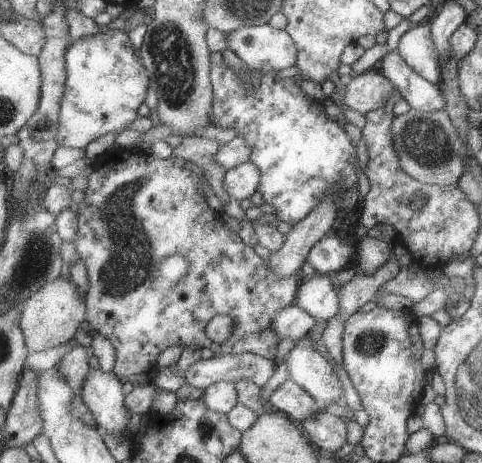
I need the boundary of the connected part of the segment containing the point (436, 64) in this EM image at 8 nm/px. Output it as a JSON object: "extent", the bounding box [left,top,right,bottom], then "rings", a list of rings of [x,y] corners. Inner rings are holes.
{"extent":[396,25,441,87],"rings":[[[413,25],[401,36],[396,50],[420,77],[440,87],[441,66],[428,25]]]}

